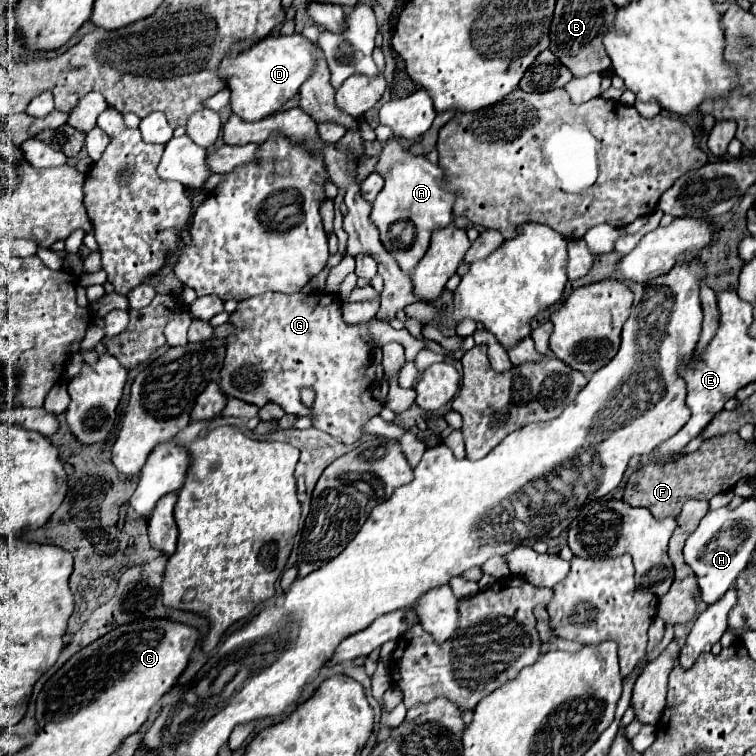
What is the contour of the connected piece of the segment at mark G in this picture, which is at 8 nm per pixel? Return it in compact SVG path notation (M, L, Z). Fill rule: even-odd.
M264 293L260 297L250 297L238 303L238 309L230 315L230 323L236 325L236 333L228 337L226 359L222 367L220 389L242 401L264 407L266 403L278 403L286 413L294 413L298 417L314 415L314 427L326 431L334 439L352 445L360 439L362 423L378 415L382 405L374 399L372 389L374 381L364 377L364 369L370 363L372 341L368 337L368 325L346 325L340 311L340 301L330 293ZM302 389L312 389L316 393L312 409L306 407L300 399Z

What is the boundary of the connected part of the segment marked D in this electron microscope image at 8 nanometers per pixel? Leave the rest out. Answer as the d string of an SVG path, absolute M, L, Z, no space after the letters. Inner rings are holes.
M294 33L280 37L272 35L266 41L258 41L244 53L232 53L232 57L220 65L220 69L224 69L224 77L228 77L228 87L232 91L232 111L246 121L260 121L278 113L284 103L298 95L302 83L316 69L316 49L318 47L302 33Z

